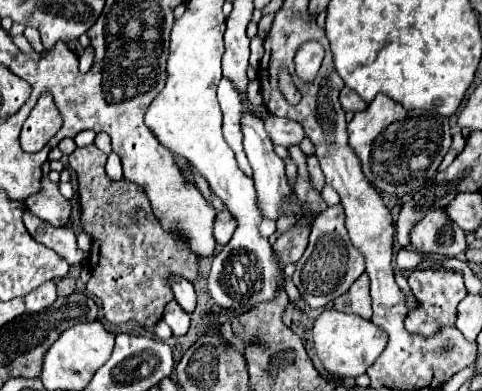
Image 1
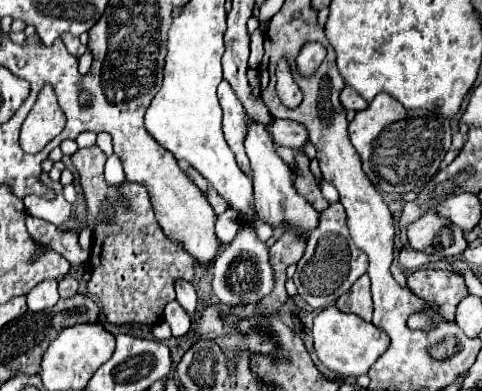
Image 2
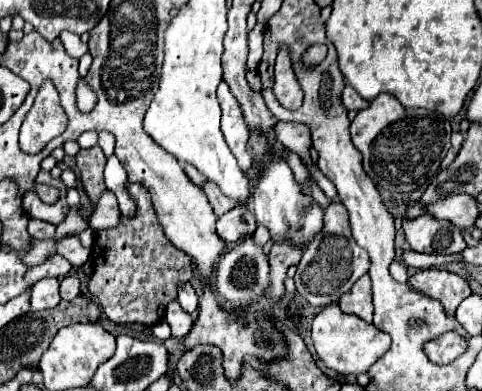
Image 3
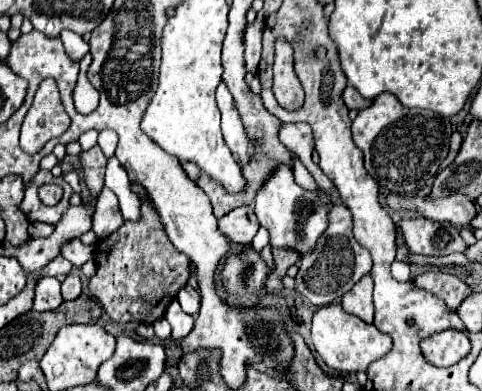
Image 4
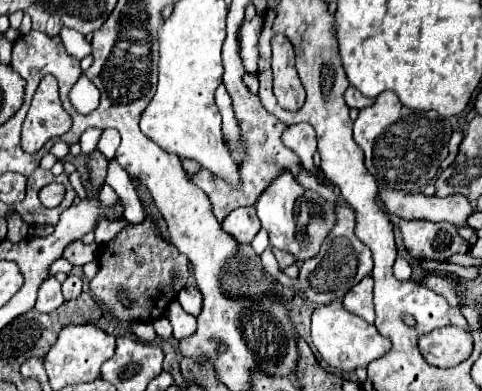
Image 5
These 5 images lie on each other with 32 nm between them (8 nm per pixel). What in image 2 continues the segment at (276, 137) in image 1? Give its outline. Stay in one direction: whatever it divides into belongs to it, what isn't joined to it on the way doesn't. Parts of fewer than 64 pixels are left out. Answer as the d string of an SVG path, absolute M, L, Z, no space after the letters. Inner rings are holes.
M274 120L268 126L268 132L278 146L286 146L292 150L304 150L304 144L308 142L308 130L298 122L288 120Z

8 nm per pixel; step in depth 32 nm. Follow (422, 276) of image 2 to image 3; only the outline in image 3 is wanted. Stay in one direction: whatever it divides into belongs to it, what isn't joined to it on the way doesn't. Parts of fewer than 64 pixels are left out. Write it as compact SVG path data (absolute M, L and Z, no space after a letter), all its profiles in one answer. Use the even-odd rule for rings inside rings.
M428 268L422 270L414 276L408 278L410 286L416 288L418 292L424 292L436 300L440 300L446 308L446 312L456 312L458 304L466 298L466 282L458 274L438 270L438 268Z

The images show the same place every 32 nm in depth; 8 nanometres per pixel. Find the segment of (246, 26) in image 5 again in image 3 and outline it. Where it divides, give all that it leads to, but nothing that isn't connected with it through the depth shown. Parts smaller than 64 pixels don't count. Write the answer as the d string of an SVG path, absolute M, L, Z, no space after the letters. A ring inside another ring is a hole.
M256 22L252 30L248 30L248 70L256 70L262 58L262 34L266 24Z

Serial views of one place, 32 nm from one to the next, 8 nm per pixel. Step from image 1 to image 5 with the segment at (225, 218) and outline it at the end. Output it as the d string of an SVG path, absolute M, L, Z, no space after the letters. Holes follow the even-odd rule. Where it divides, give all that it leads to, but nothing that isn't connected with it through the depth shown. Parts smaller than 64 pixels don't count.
M254 206L236 208L234 212L230 212L226 216L226 220L222 222L222 228L226 232L230 232L240 244L250 244L252 238L260 230L260 220L256 216L256 208Z

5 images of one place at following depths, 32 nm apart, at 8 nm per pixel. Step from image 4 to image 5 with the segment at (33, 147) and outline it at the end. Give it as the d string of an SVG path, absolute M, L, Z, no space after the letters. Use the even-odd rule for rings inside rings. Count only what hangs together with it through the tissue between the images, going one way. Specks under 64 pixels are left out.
M44 76L28 110L22 128L22 148L30 154L38 152L50 138L70 130L72 118L62 108L58 98L58 82L54 76Z

